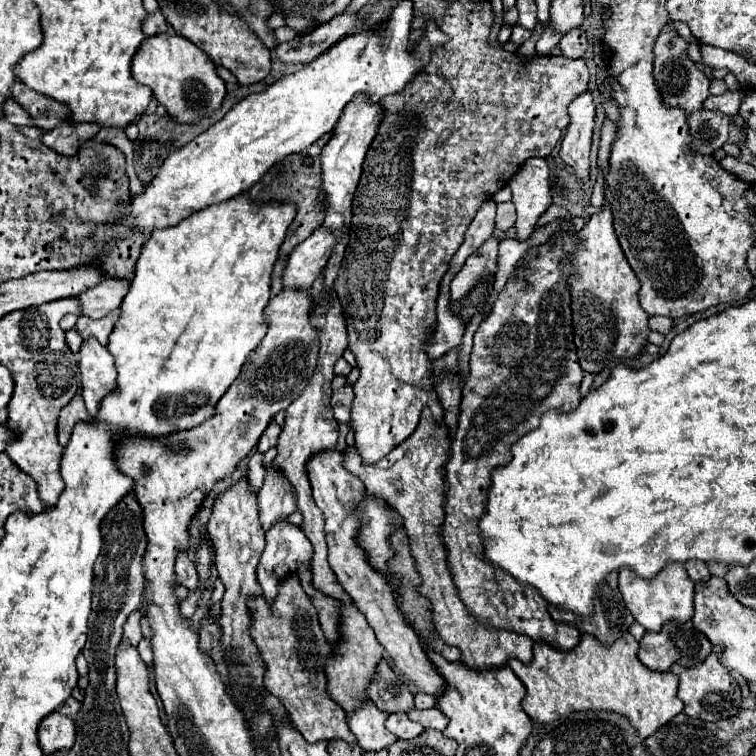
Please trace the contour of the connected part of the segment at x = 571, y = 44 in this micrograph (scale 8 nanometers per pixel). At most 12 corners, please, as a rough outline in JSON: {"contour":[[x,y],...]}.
{"contour":[[582,25],[562,37],[564,57],[584,57],[588,49]]}

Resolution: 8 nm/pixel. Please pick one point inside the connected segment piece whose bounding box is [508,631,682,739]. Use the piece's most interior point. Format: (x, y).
(592, 676)

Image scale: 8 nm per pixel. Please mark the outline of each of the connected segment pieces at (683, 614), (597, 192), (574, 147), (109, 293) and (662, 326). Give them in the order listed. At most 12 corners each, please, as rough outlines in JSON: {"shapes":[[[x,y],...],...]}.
{"shapes":[[[682,563],[656,579],[618,573],[626,607],[646,631],[688,621],[694,583]],[[604,175],[592,187],[592,205],[604,205]],[[586,91],[570,107],[560,159],[580,183],[590,179],[594,101]],[[104,279],[76,295],[80,315],[102,319],[120,307],[130,283]],[[650,317],[650,329],[666,335],[672,319]]]}

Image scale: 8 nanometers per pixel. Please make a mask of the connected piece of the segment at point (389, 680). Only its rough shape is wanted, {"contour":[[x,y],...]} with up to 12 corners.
{"contour":[[382,659],[368,695],[386,713],[414,709],[404,679]]}

